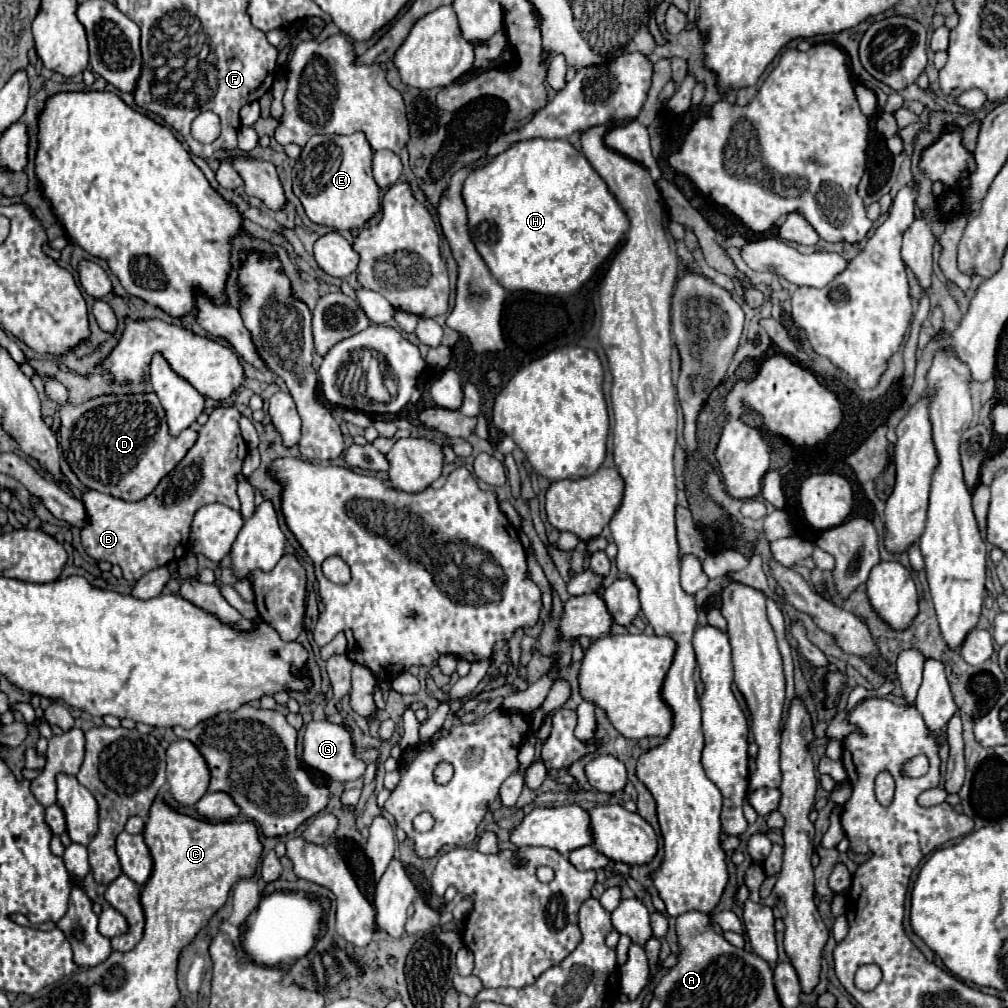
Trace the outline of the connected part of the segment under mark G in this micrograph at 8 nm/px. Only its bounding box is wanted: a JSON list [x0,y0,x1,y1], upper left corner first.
[302,720,366,782]

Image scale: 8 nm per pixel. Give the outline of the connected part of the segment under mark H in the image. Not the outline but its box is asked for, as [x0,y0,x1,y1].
[464,138,628,296]

